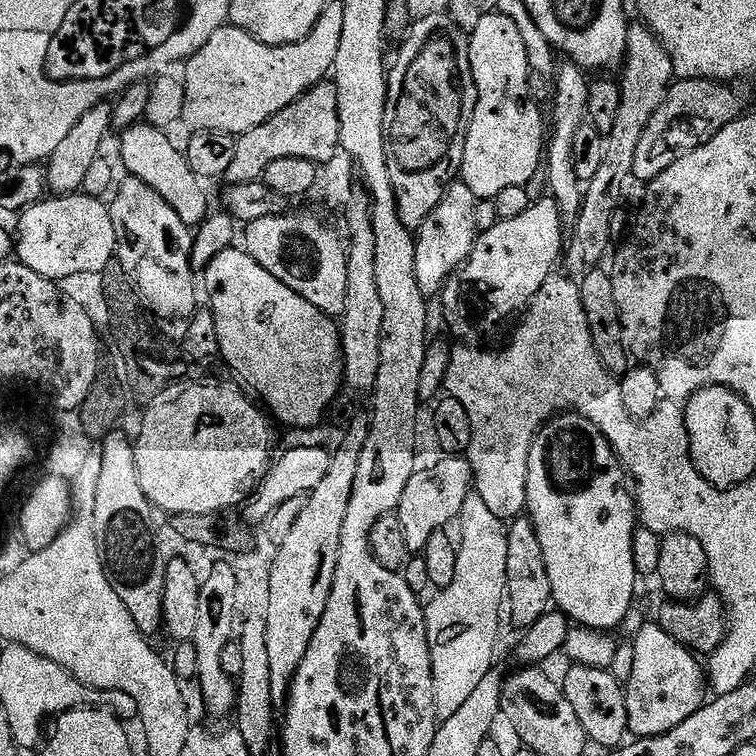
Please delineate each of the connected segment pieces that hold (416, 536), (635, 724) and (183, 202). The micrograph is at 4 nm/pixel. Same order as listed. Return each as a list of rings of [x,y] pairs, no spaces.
[[[452,454],[447,458],[440,458],[437,464],[429,468],[421,467],[406,482],[406,490],[400,499],[398,515],[402,522],[403,533],[406,534],[406,544],[409,553],[423,553],[426,542],[436,532],[443,532],[451,520],[455,521],[464,509],[464,503],[474,488],[472,466],[467,459]]]
[[[659,623],[648,624],[634,637],[634,674],[626,682],[626,714],[628,715],[628,731],[633,737],[661,736],[674,726],[682,726],[690,714],[694,714],[706,703],[706,672],[701,661],[697,659],[689,648],[683,648],[666,630],[662,630]]]
[[[147,122],[136,124],[132,128],[123,129],[120,140],[120,160],[129,177],[146,182],[182,218],[187,228],[197,229],[203,220],[208,219],[210,207],[208,208],[208,192],[205,181],[200,179],[198,174],[190,166],[187,155],[174,148],[167,131],[163,128],[156,128]]]

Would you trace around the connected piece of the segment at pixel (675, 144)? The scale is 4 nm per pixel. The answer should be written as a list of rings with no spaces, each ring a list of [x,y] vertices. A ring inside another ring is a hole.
[[[677,79],[668,89],[668,96],[658,106],[642,142],[638,142],[638,154],[634,154],[632,176],[650,182],[658,174],[672,169],[682,150],[701,148],[710,138],[717,136],[730,122],[734,122],[745,111],[740,96],[733,85],[718,80],[681,80]]]

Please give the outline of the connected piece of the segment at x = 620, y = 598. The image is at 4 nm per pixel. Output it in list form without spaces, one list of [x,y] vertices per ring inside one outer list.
[[[568,410],[553,416],[532,444],[524,490],[528,498],[527,515],[536,528],[538,542],[542,542],[555,607],[581,628],[616,630],[627,618],[636,596],[634,536],[638,509],[630,477],[602,430],[578,412]]]

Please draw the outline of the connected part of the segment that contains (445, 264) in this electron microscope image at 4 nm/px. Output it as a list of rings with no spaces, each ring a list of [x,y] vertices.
[[[463,182],[449,183],[444,190],[442,202],[438,202],[438,206],[418,229],[414,274],[418,278],[418,290],[422,290],[426,298],[439,297],[472,253],[478,235],[475,226],[476,204],[477,198],[470,186]]]

